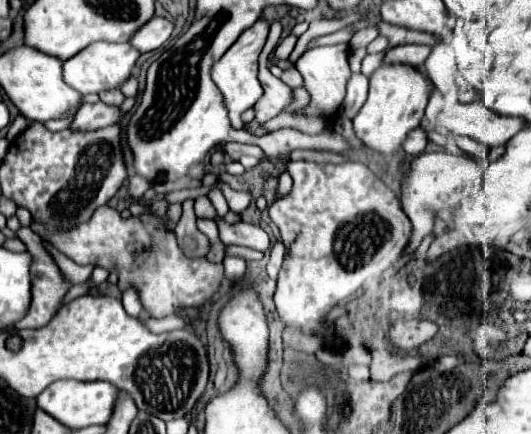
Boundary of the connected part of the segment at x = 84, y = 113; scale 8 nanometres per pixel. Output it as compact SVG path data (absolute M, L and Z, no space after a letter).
M103 101L99 103L83 103L81 109L77 111L71 129L79 131L91 131L91 129L101 129L107 125L119 123L123 117L121 109L115 105L107 105Z

